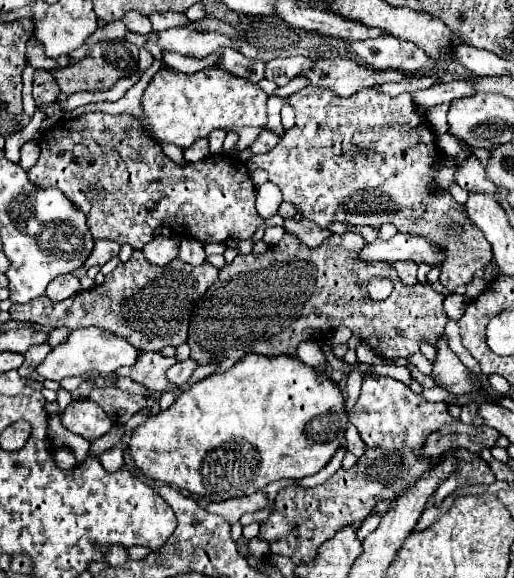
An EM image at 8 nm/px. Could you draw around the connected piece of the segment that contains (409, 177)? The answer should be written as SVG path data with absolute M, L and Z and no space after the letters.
M306 87L290 95L286 101L296 111L294 127L286 131L286 135L272 151L252 157L246 165L250 169L264 169L270 183L282 189L284 201L294 203L308 221L314 221L320 227L342 221L350 225L372 225L376 229L380 229L384 223L394 223L400 231L426 235L426 239L430 239L436 247L442 245L446 251L446 259L440 263L440 283L448 289L448 295L452 295L456 287L470 283L474 273L492 261L492 247L486 243L482 231L472 225L464 213L464 207L446 193L454 181L456 167L440 165L434 133L424 113L420 113L414 105L410 93L390 97L380 89L362 89L358 95L340 97L330 89Z

